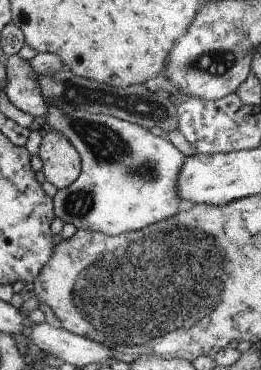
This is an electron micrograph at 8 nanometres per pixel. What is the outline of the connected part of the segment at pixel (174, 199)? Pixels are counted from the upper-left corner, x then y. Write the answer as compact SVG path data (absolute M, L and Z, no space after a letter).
M43 102L47 112L43 116L45 124L68 140L80 158L80 171L77 178L65 188L57 189L52 200L53 216L61 222L73 224L76 229L97 231L107 236L117 236L123 232L141 230L153 222L169 220L183 205L177 196L177 174L180 174L183 154L165 136L155 136L149 128L139 124L107 116L107 114L88 114L75 110L63 114L61 108Z

